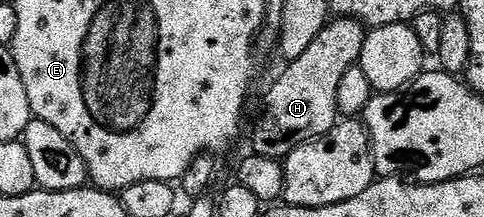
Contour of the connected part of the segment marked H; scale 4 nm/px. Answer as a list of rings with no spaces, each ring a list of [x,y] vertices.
[[[335,16],[326,22],[324,31],[320,31],[320,35],[316,35],[316,40],[306,48],[304,55],[300,55],[300,59],[289,62],[285,66],[286,70],[275,79],[274,86],[267,91],[262,118],[254,125],[253,152],[257,156],[282,159],[298,145],[314,141],[318,137],[328,135],[328,131],[332,131],[332,127],[340,120],[336,90],[340,88],[340,79],[344,79],[344,71],[358,65],[360,55],[364,51],[364,39],[367,32],[367,26],[363,25],[361,21],[355,21],[353,17]]]

